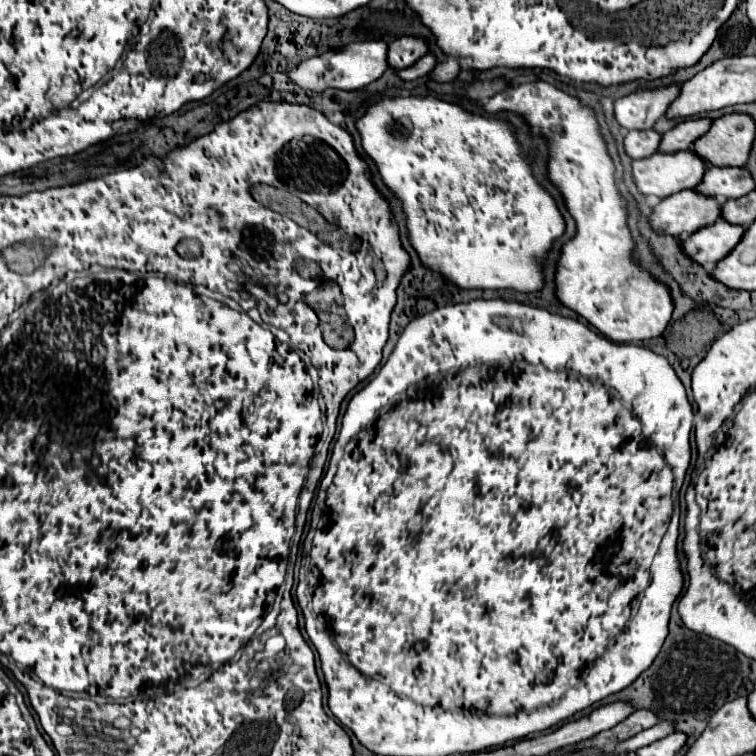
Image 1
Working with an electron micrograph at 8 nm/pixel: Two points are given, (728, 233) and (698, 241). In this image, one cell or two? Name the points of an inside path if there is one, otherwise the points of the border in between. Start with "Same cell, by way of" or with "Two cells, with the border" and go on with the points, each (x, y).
Same cell, by way of (713, 240)

